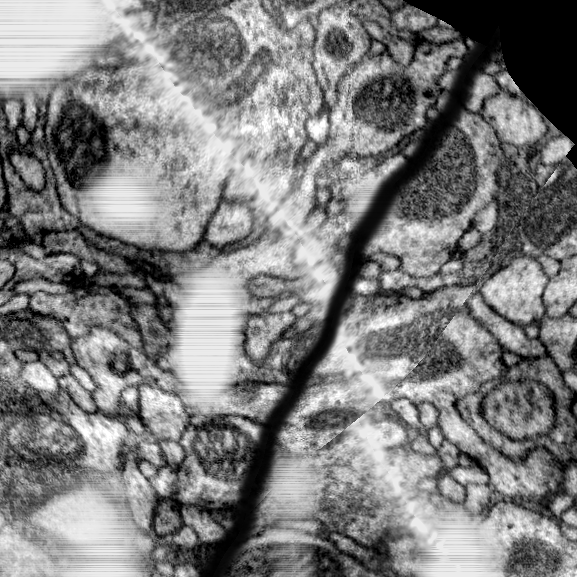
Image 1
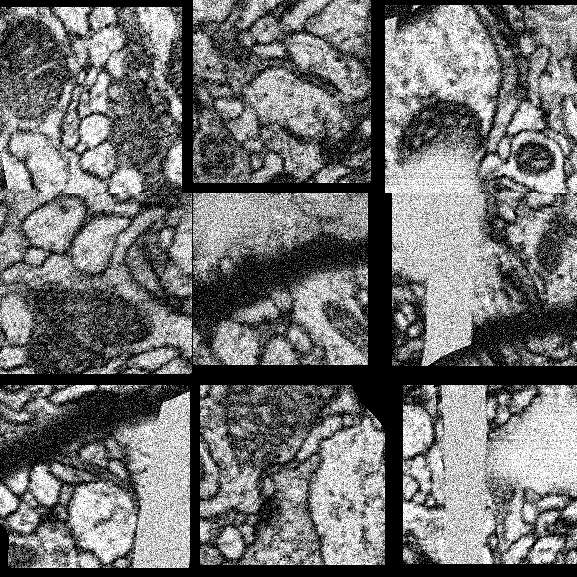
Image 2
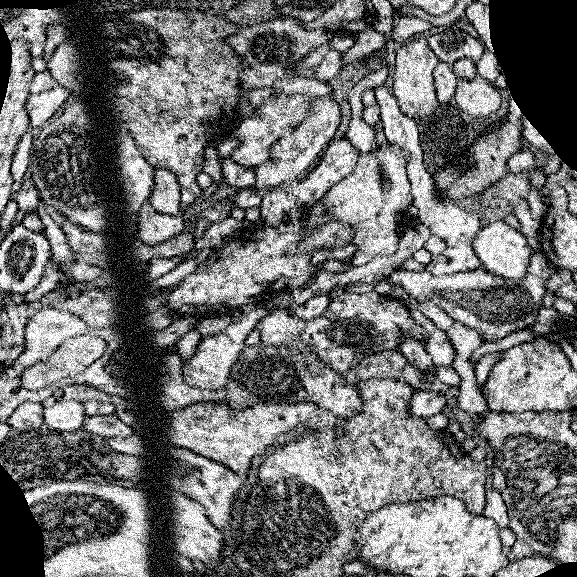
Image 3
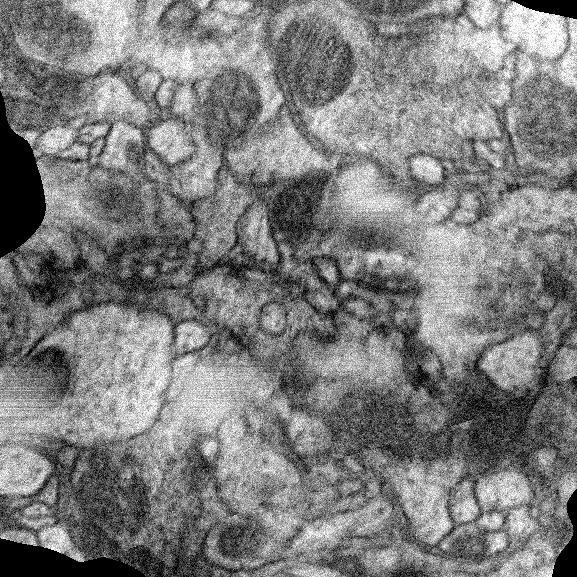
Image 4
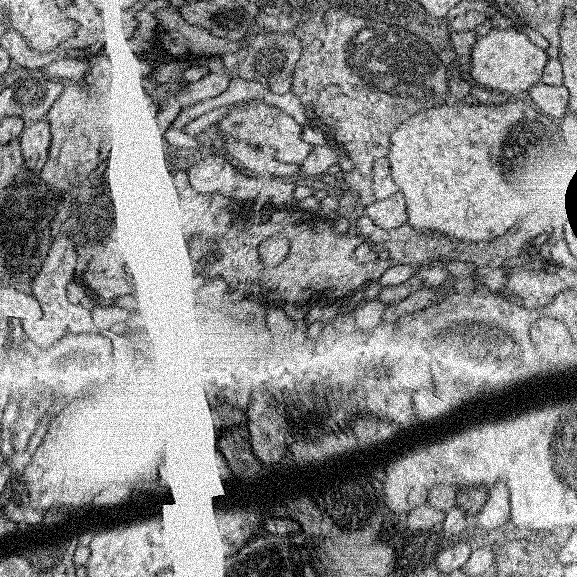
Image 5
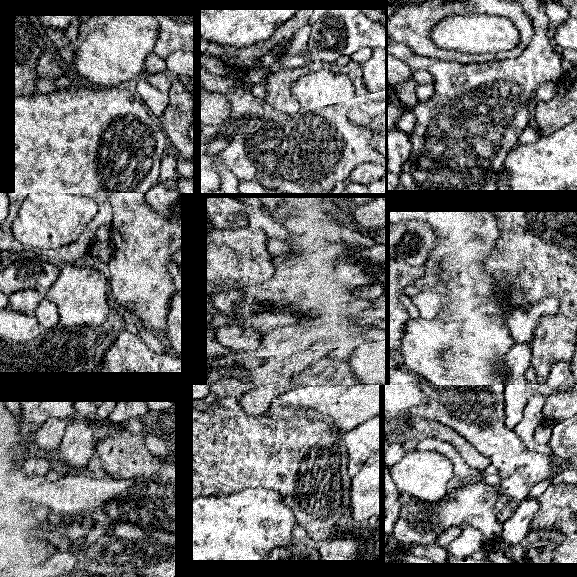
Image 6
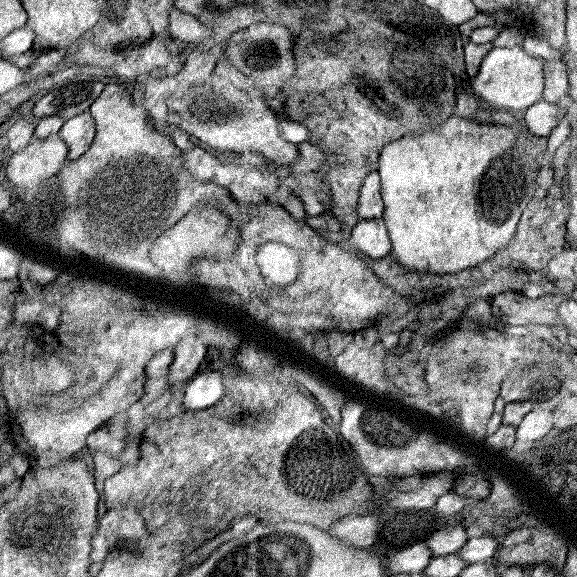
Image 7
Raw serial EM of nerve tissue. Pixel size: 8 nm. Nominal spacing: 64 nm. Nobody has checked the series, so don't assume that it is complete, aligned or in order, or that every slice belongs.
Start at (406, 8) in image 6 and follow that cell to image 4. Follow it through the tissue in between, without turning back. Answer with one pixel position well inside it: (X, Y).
(378, 237)

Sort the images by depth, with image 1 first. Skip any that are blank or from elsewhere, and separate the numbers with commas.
1, 7, 4, 5, 3, 2, 6

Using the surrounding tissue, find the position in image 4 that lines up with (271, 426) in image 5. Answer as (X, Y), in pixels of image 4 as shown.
(346, 180)

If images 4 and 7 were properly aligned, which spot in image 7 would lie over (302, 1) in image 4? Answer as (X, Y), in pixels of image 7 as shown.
(340, 519)

